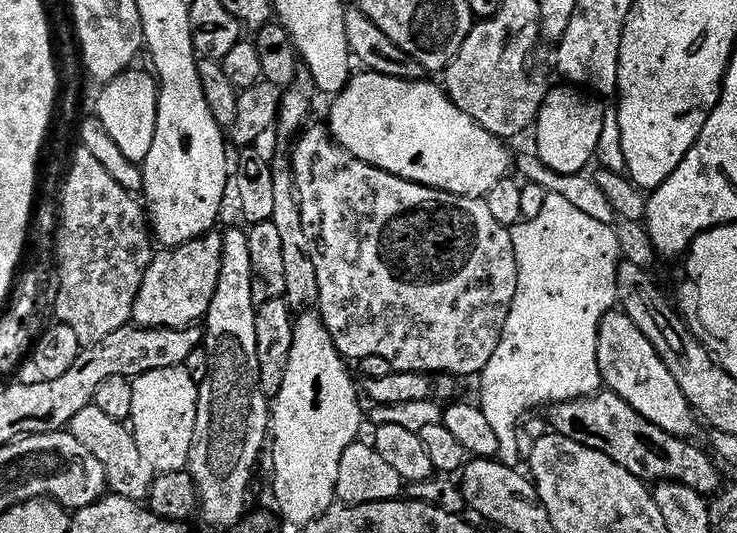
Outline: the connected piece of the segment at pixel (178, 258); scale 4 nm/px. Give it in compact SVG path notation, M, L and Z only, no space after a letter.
M213 230L199 240L153 255L136 295L131 323L137 328L190 328L199 325L210 310L216 289L222 236Z

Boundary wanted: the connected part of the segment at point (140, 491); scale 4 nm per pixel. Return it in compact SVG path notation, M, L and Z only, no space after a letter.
M89 406L74 414L70 431L74 438L78 438L78 442L82 442L82 446L86 446L86 450L90 450L90 454L94 454L94 458L98 458L98 462L102 462L104 483L111 495L137 502L147 501L154 473L142 458L142 454L138 454L138 446L131 431L124 424L114 422L114 418L102 414L102 410Z

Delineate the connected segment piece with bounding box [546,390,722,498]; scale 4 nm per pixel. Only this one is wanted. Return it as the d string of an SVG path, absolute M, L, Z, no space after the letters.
M601 390L592 396L551 405L547 412L547 425L555 435L570 438L570 442L578 442L578 446L590 446L590 450L598 450L598 454L606 454L610 462L618 462L622 470L630 470L630 474L642 481L685 484L705 498L721 489L720 472L712 464L711 455L708 457L702 449L695 448L695 443L680 440L646 422L646 418L622 402L618 394Z

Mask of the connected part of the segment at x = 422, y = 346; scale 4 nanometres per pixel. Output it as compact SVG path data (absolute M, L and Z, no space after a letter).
M323 123L314 124L305 127L295 137L297 140L292 148L290 163L292 178L296 181L296 201L300 203L302 231L306 234L308 257L312 259L318 282L315 303L318 305L320 320L326 326L336 349L348 362L358 362L371 356L386 358L386 362L390 362L390 366L397 372L446 372L457 378L472 375L475 377L483 372L494 350L498 350L498 342L502 338L502 330L506 326L506 318L510 314L510 306L516 293L516 259L512 249L511 231L500 224L494 214L490 214L483 199L439 192L437 188L427 188L383 172L380 168L362 162L357 156L352 156L341 144L337 144L331 131Z

